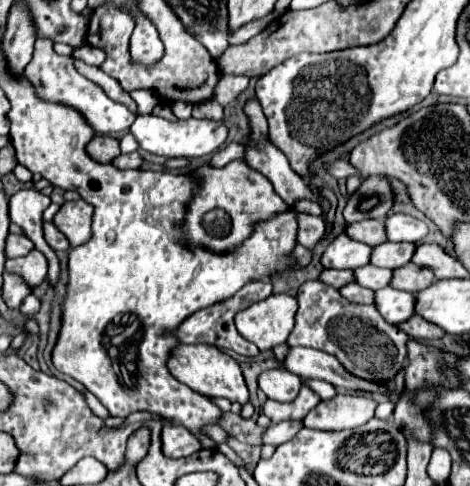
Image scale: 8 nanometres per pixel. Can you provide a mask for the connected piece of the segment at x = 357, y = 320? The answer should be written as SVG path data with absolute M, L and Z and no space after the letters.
M305 282L299 288L297 302L299 310L295 314L295 328L291 330L287 340L289 346L307 346L333 354L351 374L373 382L389 382L403 368L409 336L399 326L385 322L375 306L359 306L347 302L339 294L339 290L323 282Z

